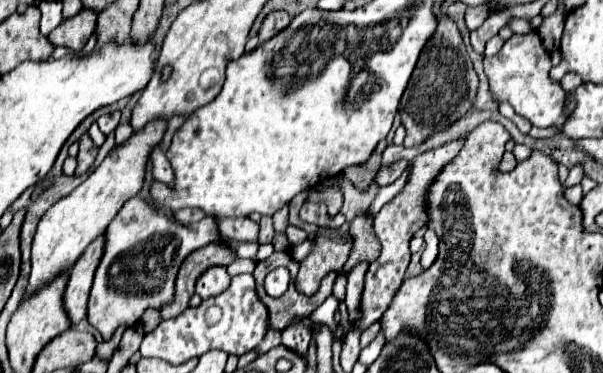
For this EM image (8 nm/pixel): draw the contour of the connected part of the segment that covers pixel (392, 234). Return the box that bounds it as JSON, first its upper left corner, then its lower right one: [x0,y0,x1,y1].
[354,140,464,330]

